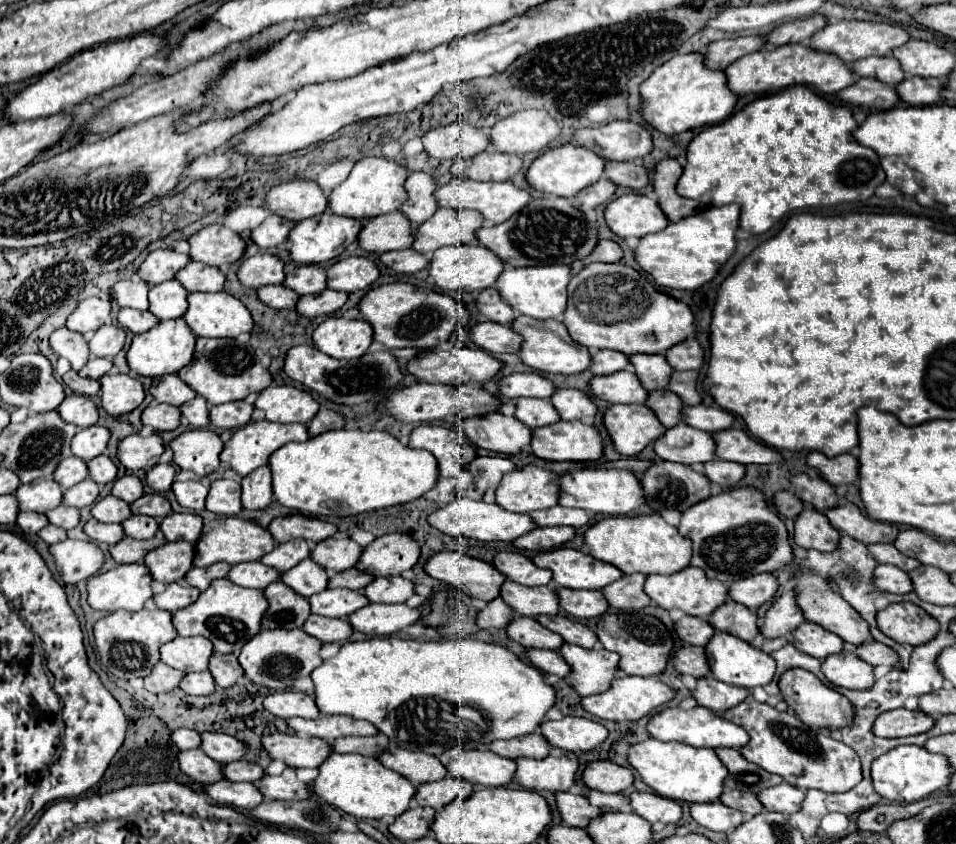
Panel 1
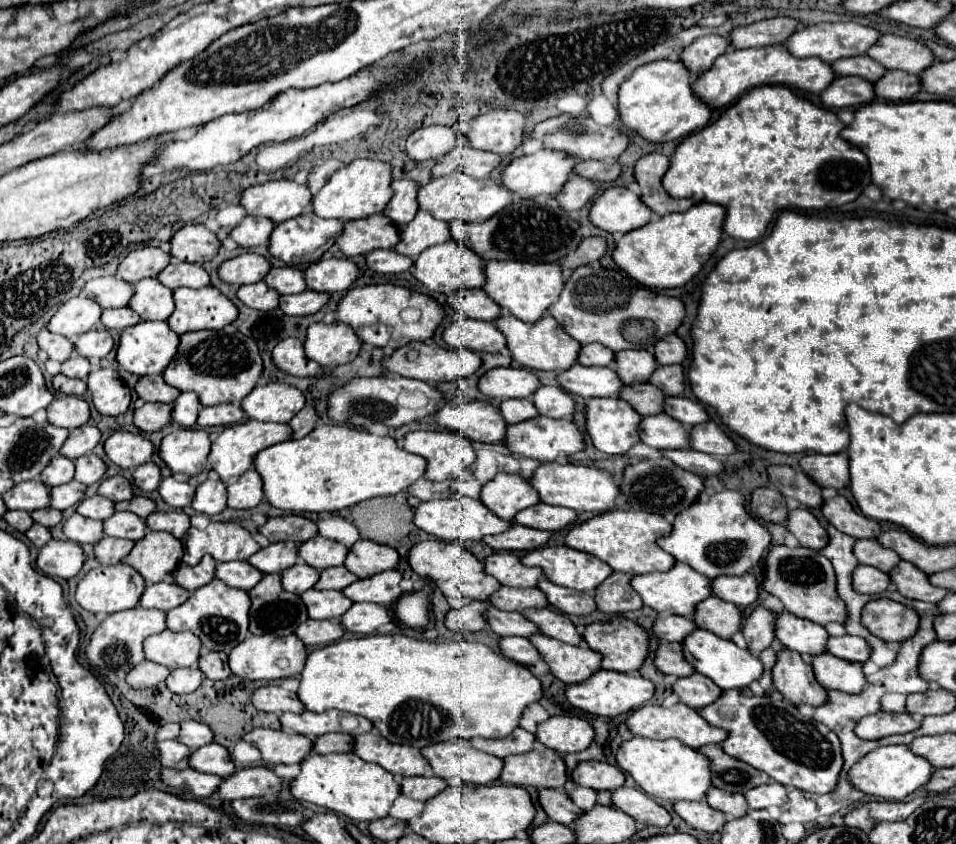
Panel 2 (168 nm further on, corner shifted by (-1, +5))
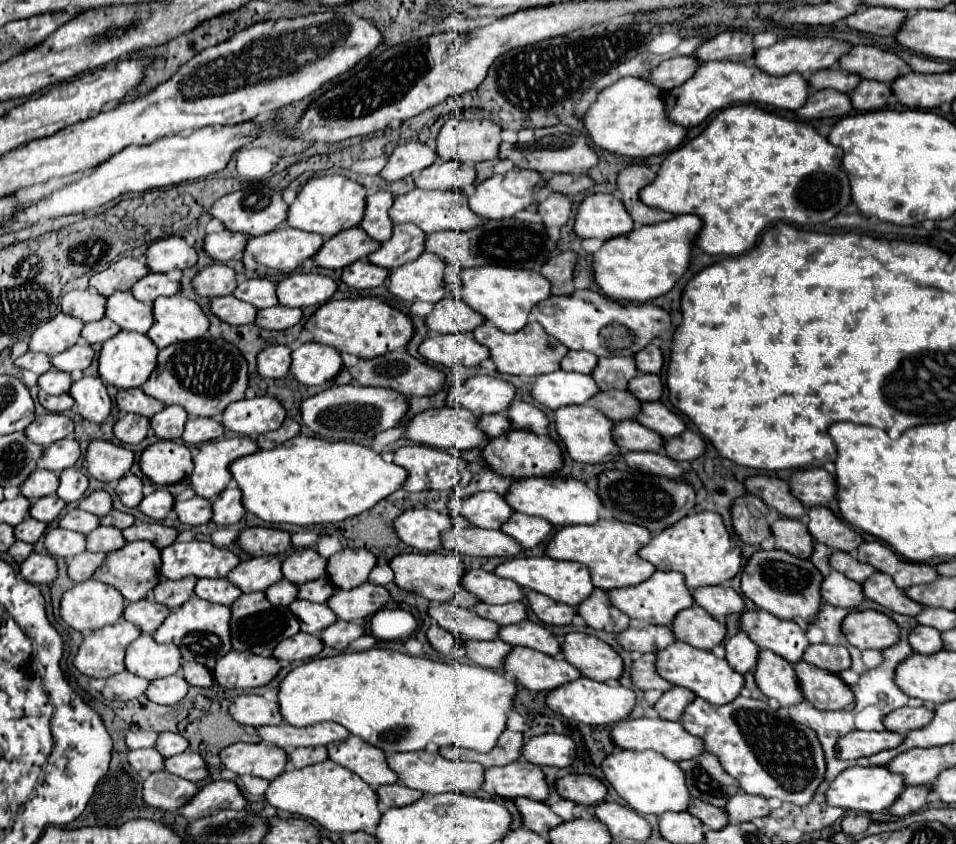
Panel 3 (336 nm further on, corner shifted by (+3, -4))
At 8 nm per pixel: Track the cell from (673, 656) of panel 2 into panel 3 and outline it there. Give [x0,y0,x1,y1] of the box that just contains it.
[633,654,671,692]

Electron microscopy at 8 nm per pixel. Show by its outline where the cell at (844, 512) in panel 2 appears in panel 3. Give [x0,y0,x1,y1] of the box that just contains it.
[807,506,863,552]

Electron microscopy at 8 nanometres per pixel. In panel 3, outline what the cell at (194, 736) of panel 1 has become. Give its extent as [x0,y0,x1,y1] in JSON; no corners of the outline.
[125,730,157,748]

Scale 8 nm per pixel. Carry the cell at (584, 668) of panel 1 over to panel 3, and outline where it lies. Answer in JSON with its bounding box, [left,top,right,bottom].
[505,646,581,690]

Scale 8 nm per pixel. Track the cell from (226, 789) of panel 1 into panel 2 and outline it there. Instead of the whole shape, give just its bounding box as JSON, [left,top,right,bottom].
[161,767,223,799]

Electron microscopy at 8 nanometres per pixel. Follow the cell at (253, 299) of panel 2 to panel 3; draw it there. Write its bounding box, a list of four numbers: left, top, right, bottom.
[211,296,257,326]

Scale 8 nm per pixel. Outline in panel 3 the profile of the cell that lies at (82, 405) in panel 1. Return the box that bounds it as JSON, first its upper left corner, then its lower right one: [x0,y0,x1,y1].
[27,414,75,446]

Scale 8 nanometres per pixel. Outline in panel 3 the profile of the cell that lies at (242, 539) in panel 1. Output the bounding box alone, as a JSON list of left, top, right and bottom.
[161,540,241,580]

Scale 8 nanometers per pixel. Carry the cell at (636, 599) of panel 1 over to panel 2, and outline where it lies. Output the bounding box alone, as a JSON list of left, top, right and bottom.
[595,573,643,615]

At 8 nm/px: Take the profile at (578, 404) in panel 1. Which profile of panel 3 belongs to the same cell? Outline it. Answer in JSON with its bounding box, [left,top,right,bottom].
[507,402,549,434]

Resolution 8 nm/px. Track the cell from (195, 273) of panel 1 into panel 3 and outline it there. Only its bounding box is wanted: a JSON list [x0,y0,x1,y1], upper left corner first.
[131,274,181,302]

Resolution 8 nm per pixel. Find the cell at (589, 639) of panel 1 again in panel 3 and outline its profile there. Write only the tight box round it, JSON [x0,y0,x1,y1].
[499,620,561,656]

